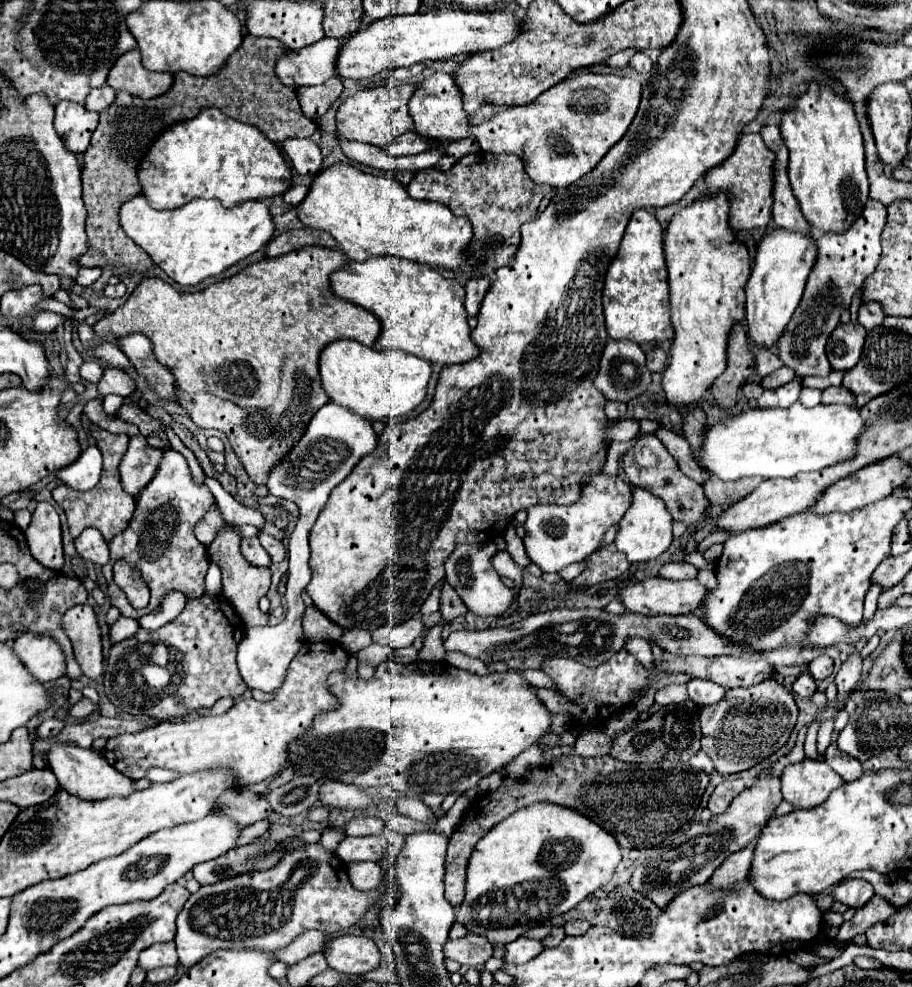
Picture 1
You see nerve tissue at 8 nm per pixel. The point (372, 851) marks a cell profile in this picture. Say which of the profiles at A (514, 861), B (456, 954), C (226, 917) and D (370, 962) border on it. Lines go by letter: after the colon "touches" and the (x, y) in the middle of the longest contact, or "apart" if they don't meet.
A: apart
B: apart
C: touches (339, 858)
D: apart

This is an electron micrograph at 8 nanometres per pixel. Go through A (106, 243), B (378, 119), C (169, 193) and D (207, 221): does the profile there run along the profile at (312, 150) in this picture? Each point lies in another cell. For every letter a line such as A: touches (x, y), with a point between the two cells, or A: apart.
A: touches (294, 138)
B: apart
C: touches (285, 157)
D: apart

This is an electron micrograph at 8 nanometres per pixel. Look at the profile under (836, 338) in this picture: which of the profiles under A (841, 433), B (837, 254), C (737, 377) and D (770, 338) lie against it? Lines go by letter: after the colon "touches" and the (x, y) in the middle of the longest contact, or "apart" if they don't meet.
A: apart
B: touches (825, 348)
C: apart
D: apart

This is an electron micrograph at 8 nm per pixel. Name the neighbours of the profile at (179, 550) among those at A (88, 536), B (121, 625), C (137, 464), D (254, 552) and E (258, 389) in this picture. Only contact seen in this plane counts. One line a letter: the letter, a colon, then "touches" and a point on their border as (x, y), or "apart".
A: touches (109, 555)
B: touches (129, 617)
C: touches (154, 474)
D: apart
E: apart

